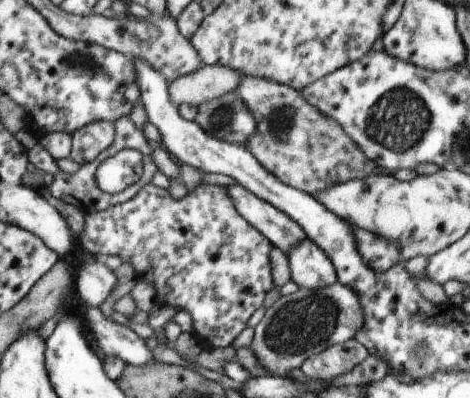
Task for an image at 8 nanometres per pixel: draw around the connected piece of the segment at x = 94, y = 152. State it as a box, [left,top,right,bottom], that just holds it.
[71,121,115,165]

